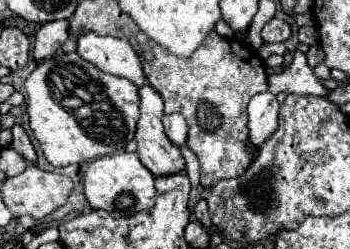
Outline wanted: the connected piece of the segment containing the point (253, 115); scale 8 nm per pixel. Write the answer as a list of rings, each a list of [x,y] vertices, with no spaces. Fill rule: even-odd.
[[[260,92],[252,96],[248,102],[248,128],[250,128],[250,142],[260,146],[268,134],[272,134],[278,126],[278,100],[272,92]]]

